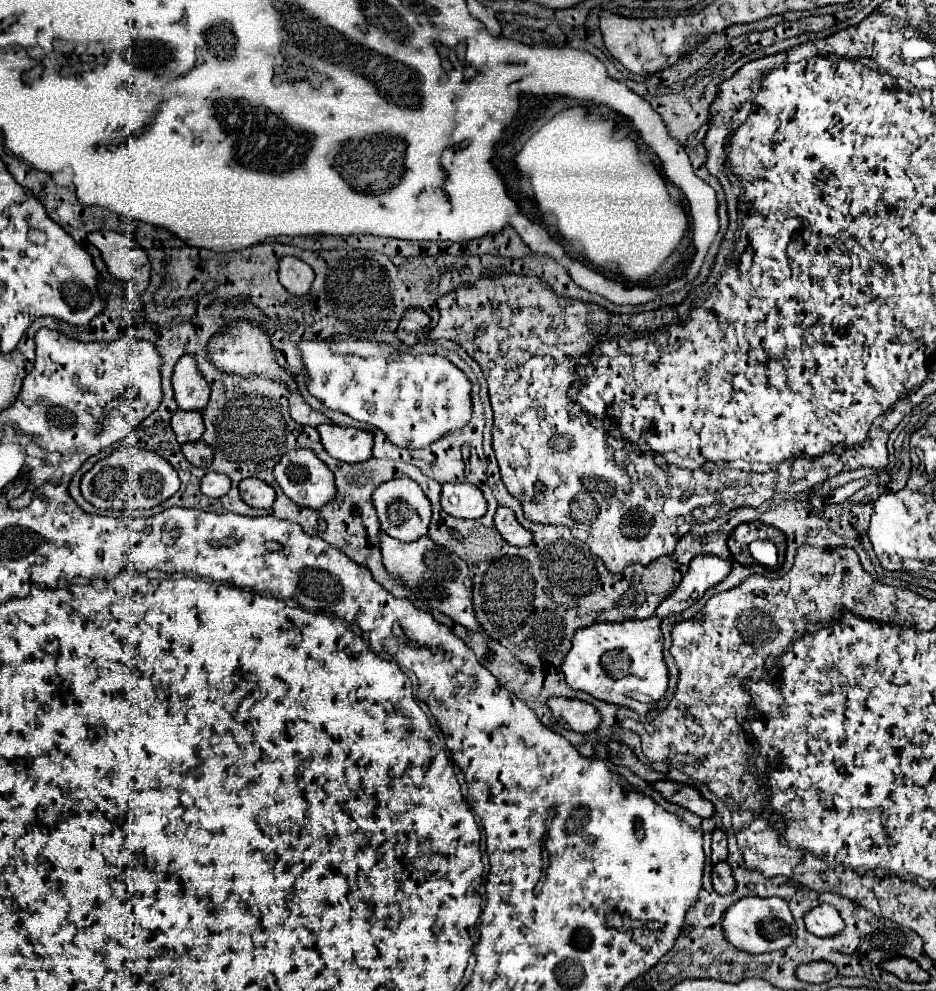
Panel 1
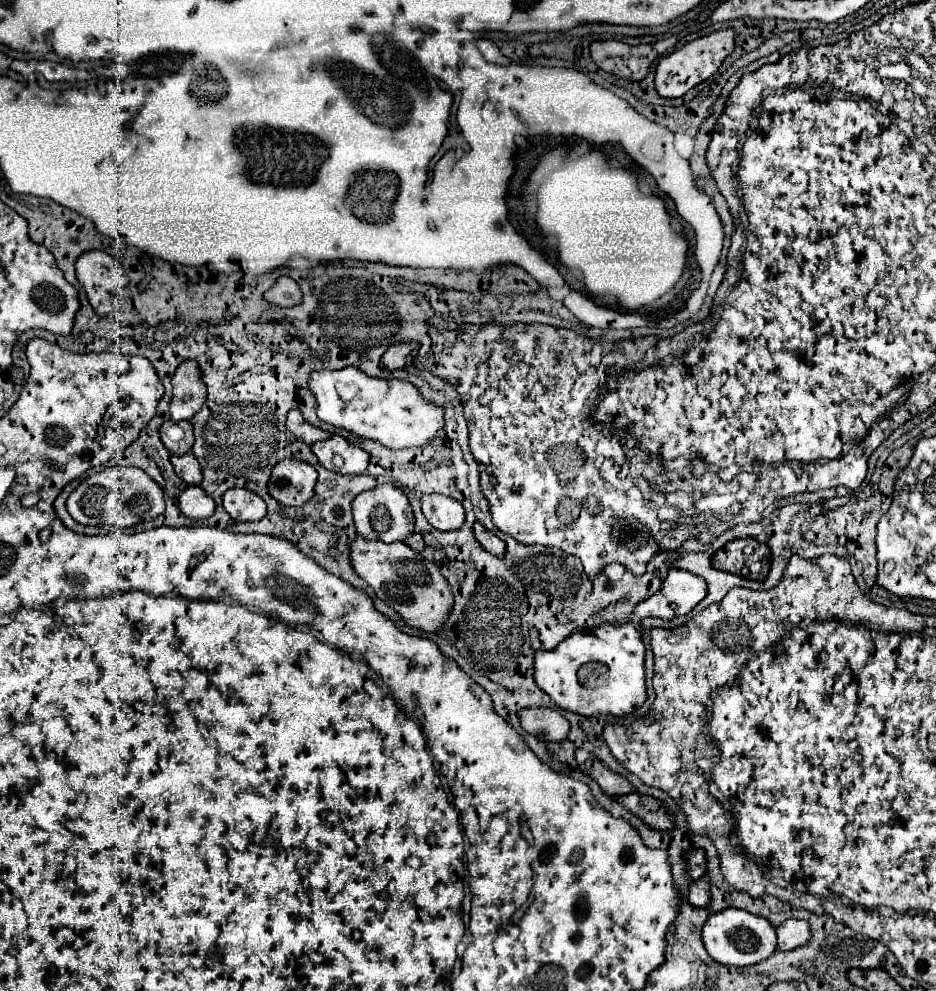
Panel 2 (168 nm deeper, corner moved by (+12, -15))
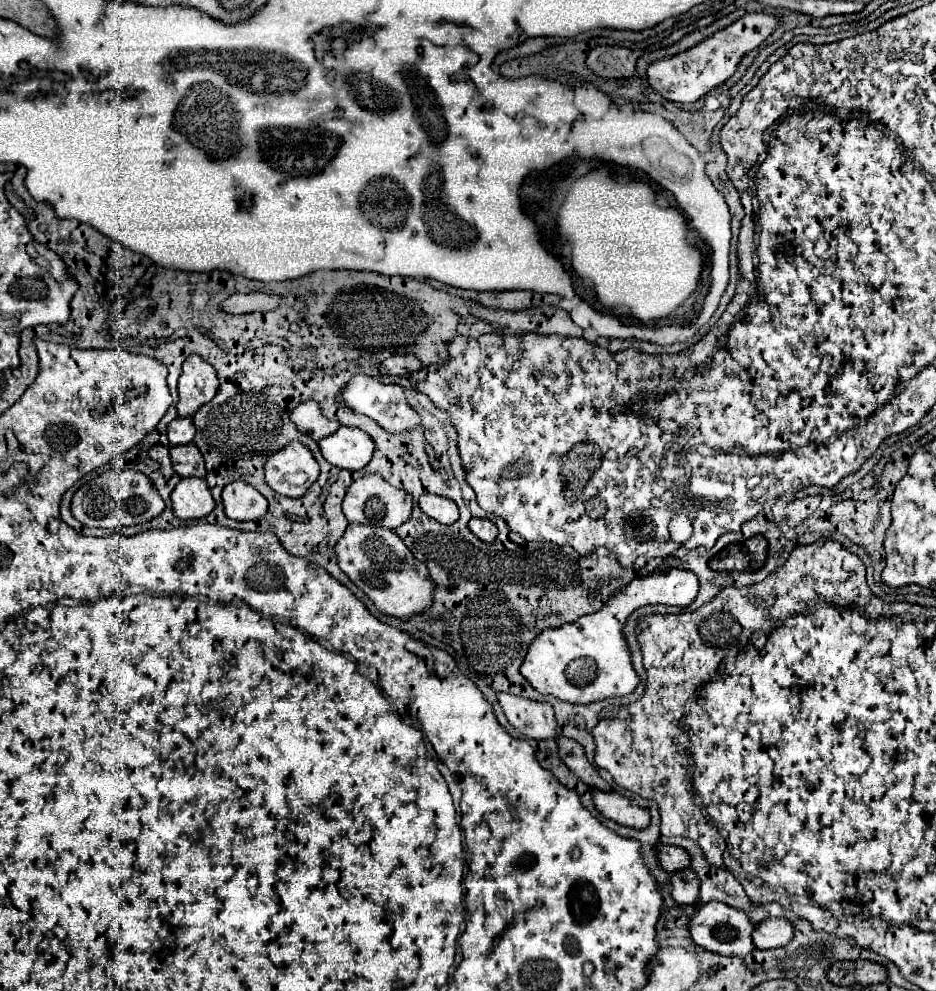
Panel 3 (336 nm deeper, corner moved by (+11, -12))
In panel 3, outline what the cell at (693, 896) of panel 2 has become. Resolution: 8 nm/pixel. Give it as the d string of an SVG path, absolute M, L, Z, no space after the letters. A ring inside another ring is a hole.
M692 868L672 874L670 882L672 882L672 896L676 902L680 902L680 904L696 904L698 902L700 880L698 880L696 872L692 872Z

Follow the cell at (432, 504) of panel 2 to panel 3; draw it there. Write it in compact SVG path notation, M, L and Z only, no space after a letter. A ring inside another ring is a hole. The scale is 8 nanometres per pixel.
M436 494L420 496L420 510L440 524L454 524L458 520L456 502L444 496L436 496Z

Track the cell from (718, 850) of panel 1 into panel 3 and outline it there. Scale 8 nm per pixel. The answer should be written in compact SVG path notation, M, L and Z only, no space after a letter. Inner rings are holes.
M658 846L658 858L666 872L674 874L690 866L690 854L678 846Z

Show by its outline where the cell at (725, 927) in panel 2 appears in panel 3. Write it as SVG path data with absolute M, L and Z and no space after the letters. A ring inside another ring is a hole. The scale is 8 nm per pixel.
M708 902L702 904L698 908L698 912L694 914L694 918L690 920L690 932L696 944L700 944L702 948L706 948L708 952L714 954L722 954L722 956L738 956L744 958L750 952L756 950L754 942L752 942L752 932L754 932L756 924L742 912L736 910L724 902Z

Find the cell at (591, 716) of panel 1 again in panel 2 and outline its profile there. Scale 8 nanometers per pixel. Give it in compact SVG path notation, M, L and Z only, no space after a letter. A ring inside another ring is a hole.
M525 707L519 711L521 727L543 741L565 741L569 733L567 719L549 707Z

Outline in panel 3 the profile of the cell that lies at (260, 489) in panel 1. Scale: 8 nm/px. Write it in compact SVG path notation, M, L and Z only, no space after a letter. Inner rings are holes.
M232 482L222 490L224 512L232 520L258 520L266 514L266 498L246 482Z

